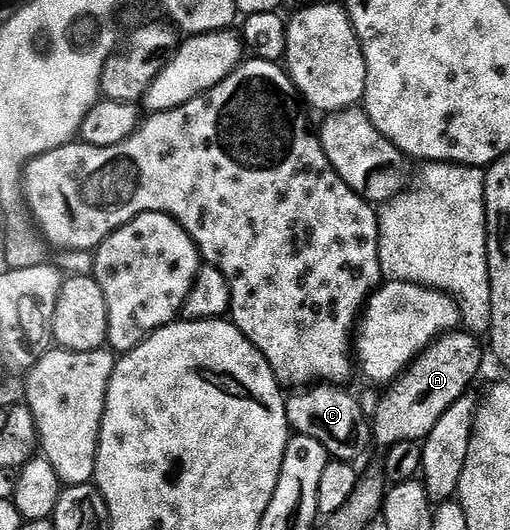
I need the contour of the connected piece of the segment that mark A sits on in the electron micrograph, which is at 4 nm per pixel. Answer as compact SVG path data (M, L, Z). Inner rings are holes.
M456 329L435 340L411 363L411 366L386 388L383 400L375 407L373 439L386 449L401 441L419 443L427 438L433 425L441 421L445 409L462 395L468 394L471 382L483 367L479 343L463 329Z

